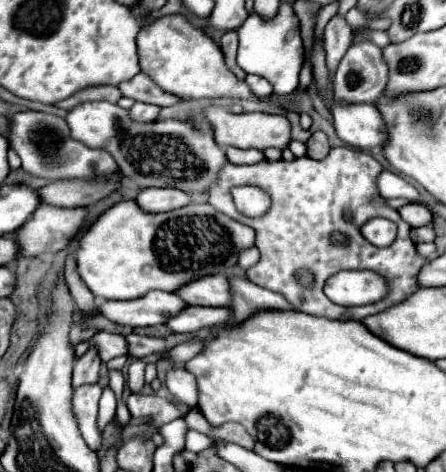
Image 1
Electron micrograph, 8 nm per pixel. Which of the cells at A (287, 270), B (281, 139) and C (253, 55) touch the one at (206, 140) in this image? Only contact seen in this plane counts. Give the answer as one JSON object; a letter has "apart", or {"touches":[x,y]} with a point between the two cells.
{"A":{"touches":[217,177]},"B":{"touches":[213,136]},"C":"apart"}

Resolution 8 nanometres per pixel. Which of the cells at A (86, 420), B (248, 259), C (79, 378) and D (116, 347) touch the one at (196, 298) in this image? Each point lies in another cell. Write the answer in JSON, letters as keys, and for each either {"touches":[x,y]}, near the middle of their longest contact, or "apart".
{"A":"apart","B":"apart","C":"apart","D":"apart"}

